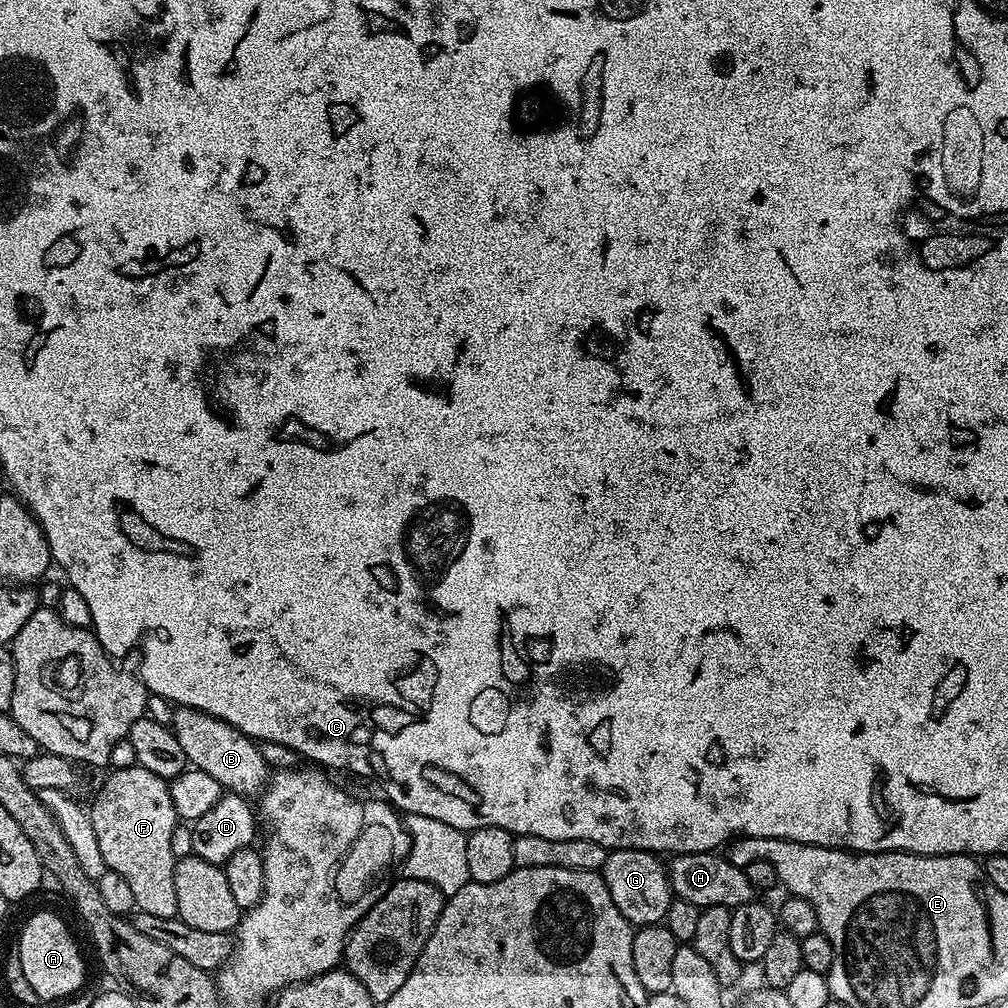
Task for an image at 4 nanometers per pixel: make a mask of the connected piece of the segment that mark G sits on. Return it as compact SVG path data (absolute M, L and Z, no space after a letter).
M613 848L606 858L602 875L606 890L610 890L610 898L614 898L614 906L618 906L618 910L627 918L629 924L647 926L659 924L665 919L674 897L665 861L657 853Z

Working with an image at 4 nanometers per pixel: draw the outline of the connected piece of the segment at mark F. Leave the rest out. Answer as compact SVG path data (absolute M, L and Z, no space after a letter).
M142 767L109 771L91 808L94 831L107 871L122 874L130 882L139 911L158 918L176 916L174 866L178 852L172 849L178 817L170 798L169 781Z

